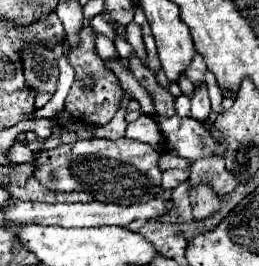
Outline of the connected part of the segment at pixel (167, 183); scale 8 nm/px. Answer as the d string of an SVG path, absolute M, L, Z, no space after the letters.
M166 170L162 172L162 190L170 190L176 188L178 184L188 180L188 172L184 170Z

